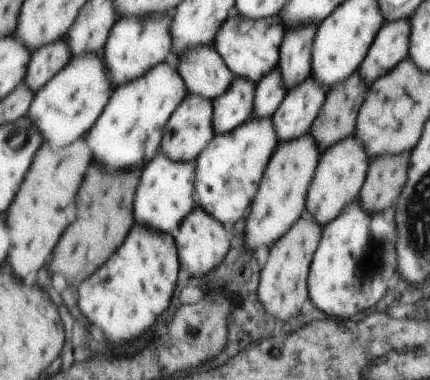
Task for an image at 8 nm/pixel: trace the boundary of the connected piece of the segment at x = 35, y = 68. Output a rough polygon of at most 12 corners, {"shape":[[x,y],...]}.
{"shape":[[68,41],[34,50],[25,83],[39,92],[71,61]]}

